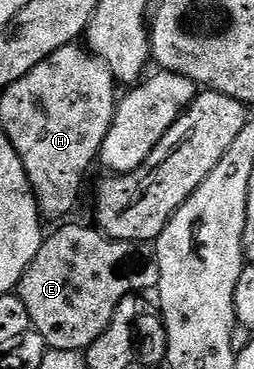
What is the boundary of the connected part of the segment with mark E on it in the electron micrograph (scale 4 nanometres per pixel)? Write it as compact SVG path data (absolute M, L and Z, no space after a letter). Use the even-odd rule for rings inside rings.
M62 226L51 238L49 235L16 287L18 298L24 300L24 308L28 308L31 327L44 336L47 347L52 350L85 351L106 331L120 300L146 292L142 290L153 291L158 285L158 260L149 249L136 242L112 240L90 226Z

